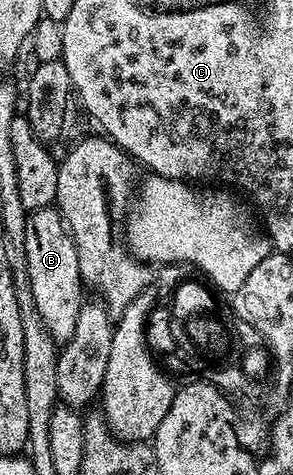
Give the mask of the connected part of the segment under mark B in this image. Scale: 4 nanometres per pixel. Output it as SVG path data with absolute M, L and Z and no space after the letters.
M58 209L32 210L28 213L25 224L25 264L35 311L45 332L49 332L56 344L67 342L69 336L73 336L77 315L85 301L85 287L77 264L73 236L67 230Z

